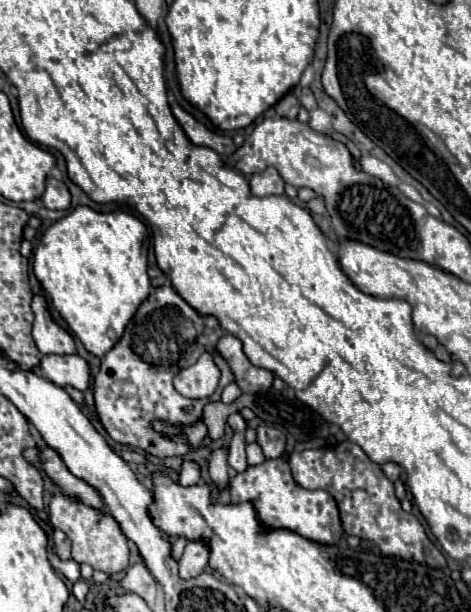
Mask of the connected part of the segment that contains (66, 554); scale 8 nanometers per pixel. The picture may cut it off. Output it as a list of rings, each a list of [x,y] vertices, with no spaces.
[[[55,530],[53,532],[53,542],[57,546],[57,554],[61,560],[69,560],[71,558],[71,542],[69,538],[61,532],[61,530]]]

